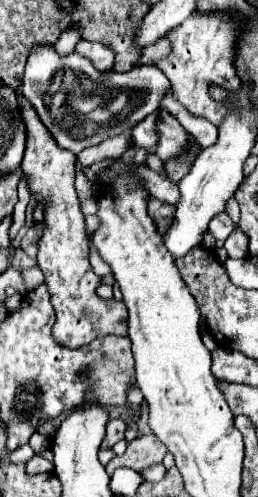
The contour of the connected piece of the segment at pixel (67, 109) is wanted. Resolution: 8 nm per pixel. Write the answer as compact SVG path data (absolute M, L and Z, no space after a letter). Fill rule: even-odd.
M36 44L30 48L30 56L26 62L24 78L22 78L22 94L24 98L36 108L40 120L50 130L54 140L60 148L80 154L88 146L96 146L106 138L112 138L116 134L130 134L132 128L144 120L148 114L152 114L164 92L170 88L170 82L162 70L154 64L136 66L130 72L100 72L96 70L86 56L80 56L78 52L72 52L68 56L62 56L56 52L50 44ZM96 94L96 116L112 116L112 130L110 126L102 128L94 118L94 102L90 106L90 98L94 100Z

